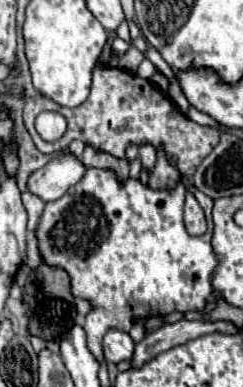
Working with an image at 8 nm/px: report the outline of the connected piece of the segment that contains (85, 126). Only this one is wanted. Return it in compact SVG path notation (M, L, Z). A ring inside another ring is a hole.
M96 68L92 76L92 92L88 100L82 102L80 106L64 108L58 106L54 100L36 94L34 98L26 100L22 118L36 148L42 154L64 152L74 138L82 140L86 146L94 146L96 150L106 150L106 154L114 154L114 158L124 158L128 146L132 144L136 146L152 144L154 148L162 148L166 152L168 162L178 168L184 180L190 180L194 176L194 170L214 150L220 136L216 128L200 126L188 120L166 94L162 94L158 88L152 86L152 82L142 80L134 72L126 72L120 68ZM44 110L60 112L68 120L68 130L58 142L44 142L34 130L34 118Z

